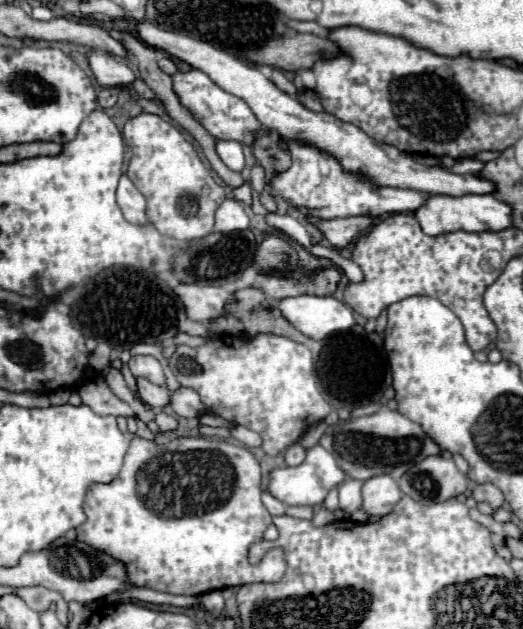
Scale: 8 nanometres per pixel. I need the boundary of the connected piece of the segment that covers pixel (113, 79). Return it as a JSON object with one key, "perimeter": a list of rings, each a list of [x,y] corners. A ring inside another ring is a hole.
{"perimeter":[[[92,50],[88,56],[90,70],[100,86],[130,86],[136,80],[136,74],[122,62],[116,62],[110,54]]]}

